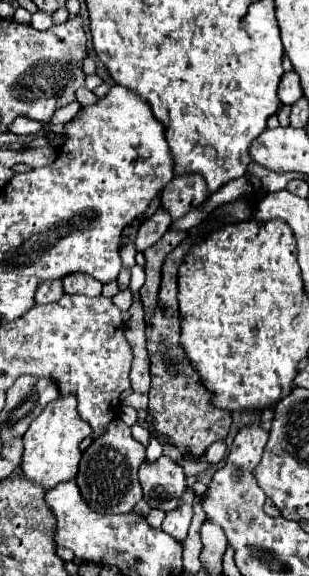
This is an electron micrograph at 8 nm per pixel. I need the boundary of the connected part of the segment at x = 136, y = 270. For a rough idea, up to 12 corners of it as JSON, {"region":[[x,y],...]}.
{"region":[[136,264],[130,280],[130,292],[138,292],[144,284],[144,268]]}

